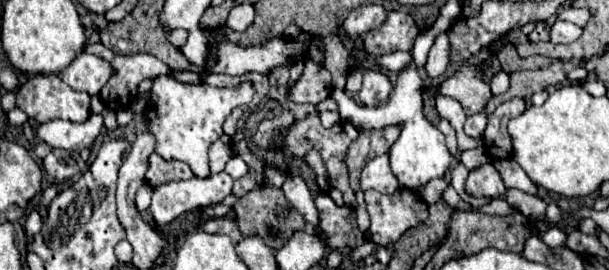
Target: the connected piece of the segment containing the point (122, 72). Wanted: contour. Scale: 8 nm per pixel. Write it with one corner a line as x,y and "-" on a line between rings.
102,43
86,45
84,51
98,55
100,59
112,65
112,77
100,91
102,103
112,109
130,107
138,95
138,85
142,79
152,79
158,77
160,73
170,73
168,65
164,65
160,59
152,57
150,53
116,55

